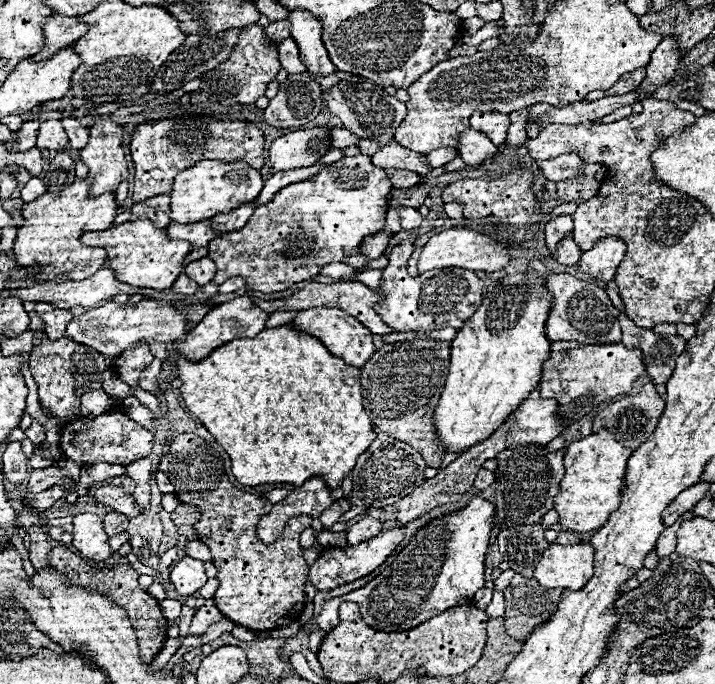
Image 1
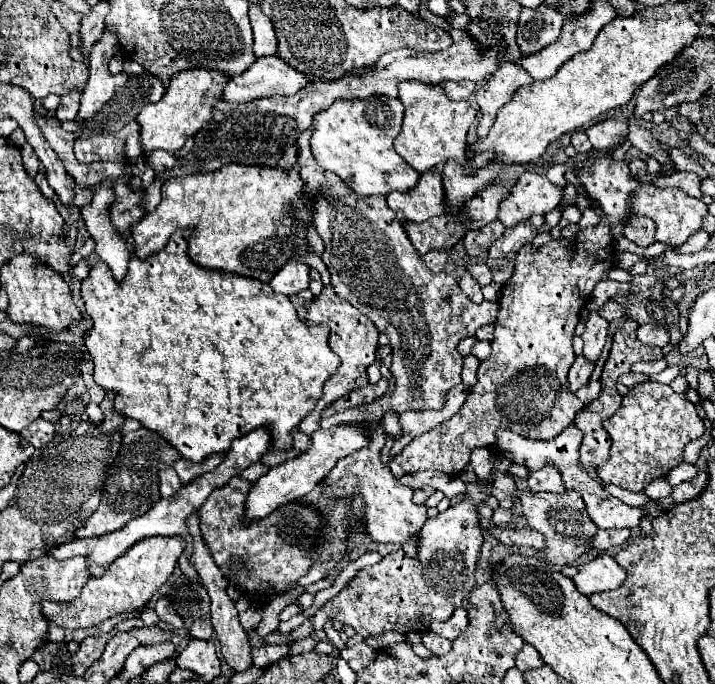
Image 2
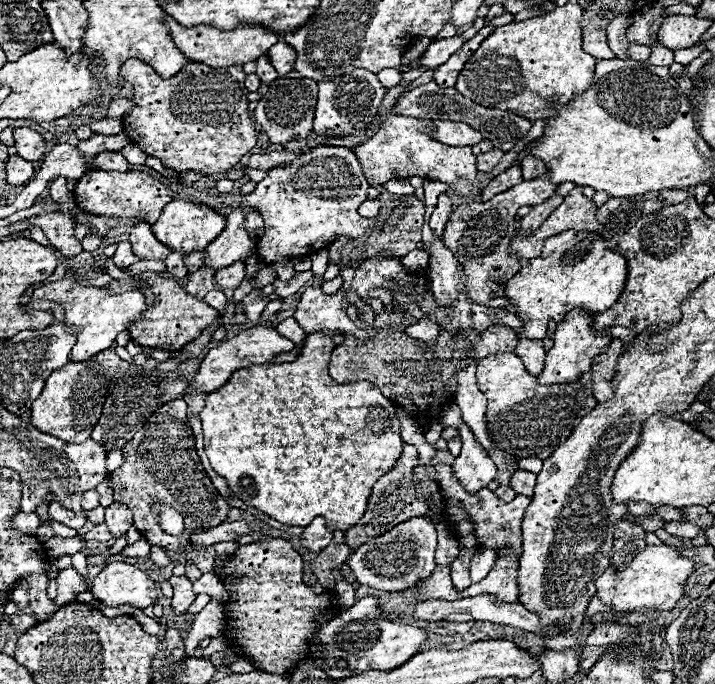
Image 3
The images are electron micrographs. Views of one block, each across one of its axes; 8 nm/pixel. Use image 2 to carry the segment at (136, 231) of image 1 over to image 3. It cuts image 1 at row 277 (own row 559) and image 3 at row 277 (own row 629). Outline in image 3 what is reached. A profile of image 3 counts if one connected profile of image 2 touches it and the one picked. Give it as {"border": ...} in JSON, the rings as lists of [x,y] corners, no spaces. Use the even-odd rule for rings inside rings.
{"border":[[[74,276],[40,286],[32,294],[32,300],[38,300],[38,298],[62,302],[64,314],[66,314],[64,322],[70,326],[70,330],[74,330],[78,334],[78,342],[74,344],[74,350],[70,354],[72,362],[86,360],[86,358],[92,358],[94,354],[102,352],[102,350],[108,350],[114,344],[116,336],[122,330],[128,330],[130,322],[146,310],[144,294],[138,290],[130,290],[130,292],[122,292],[122,294],[110,294],[106,288],[90,286],[86,280],[74,280]]]}

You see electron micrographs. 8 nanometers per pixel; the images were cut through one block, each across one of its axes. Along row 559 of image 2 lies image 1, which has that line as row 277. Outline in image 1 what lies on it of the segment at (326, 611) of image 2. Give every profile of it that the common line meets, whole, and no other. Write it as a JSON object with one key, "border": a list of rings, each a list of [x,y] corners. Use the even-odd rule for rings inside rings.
{"border":[[[404,240],[394,246],[388,254],[388,266],[382,272],[378,292],[384,296],[384,302],[376,304],[374,310],[382,316],[382,320],[394,328],[396,332],[408,330],[434,330],[454,326],[460,328],[470,314],[482,304],[484,282],[470,270],[458,268],[438,268],[420,276],[408,276],[406,266],[412,254],[412,240]]]}

